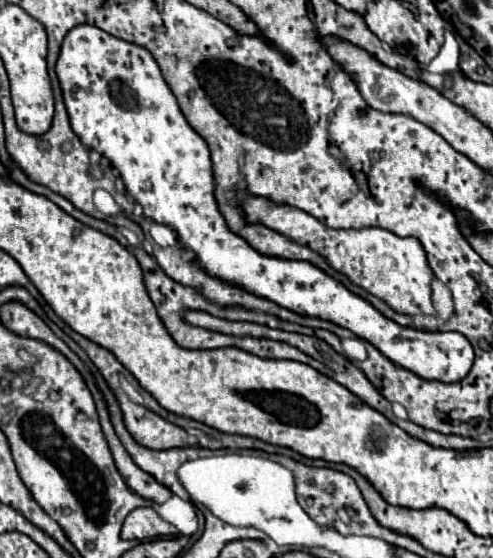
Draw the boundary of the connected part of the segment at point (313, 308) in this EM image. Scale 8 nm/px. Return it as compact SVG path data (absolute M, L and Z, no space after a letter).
M76 25L64 37L62 51L56 63L56 73L64 93L70 125L74 133L80 137L80 141L86 147L98 151L102 157L106 157L112 163L112 167L118 169L126 185L126 193L136 203L142 205L144 217L162 225L170 225L178 233L178 239L184 243L184 247L196 253L196 259L208 271L208 275L220 277L222 281L234 283L236 287L246 287L246 291L258 297L266 297L290 311L310 315L310 317L320 317L340 327L346 327L352 333L356 333L360 339L372 343L392 363L412 371L414 375L422 379L438 381L438 383L458 383L470 373L474 351L470 341L464 335L402 327L396 321L384 317L378 309L374 309L362 297L350 293L340 281L332 279L330 275L326 275L322 269L314 267L312 263L262 255L254 251L240 235L230 231L214 197L216 183L212 173L210 147L186 121L174 93L170 91L168 83L164 81L160 73L158 63L144 47L112 37L94 25Z

